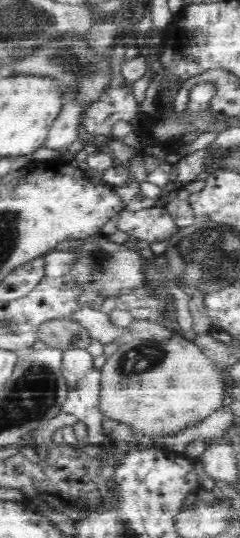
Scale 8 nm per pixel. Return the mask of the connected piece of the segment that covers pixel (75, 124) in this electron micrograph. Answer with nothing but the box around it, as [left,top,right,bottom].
[45,103,85,150]

